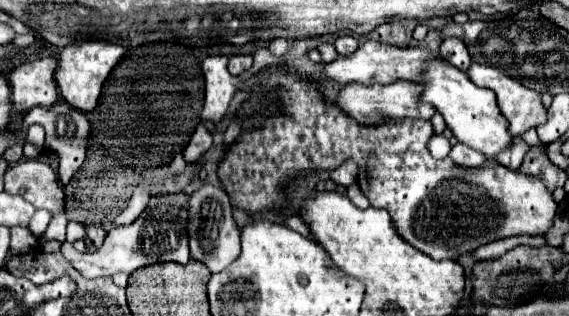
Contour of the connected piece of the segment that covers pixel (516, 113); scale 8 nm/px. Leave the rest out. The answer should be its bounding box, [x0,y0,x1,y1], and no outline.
[466,62,548,136]

